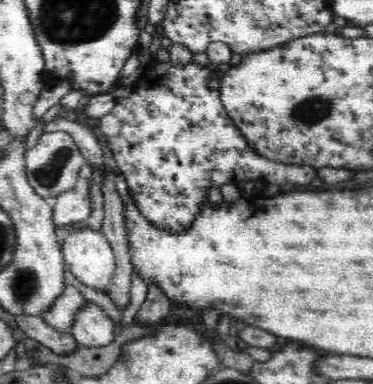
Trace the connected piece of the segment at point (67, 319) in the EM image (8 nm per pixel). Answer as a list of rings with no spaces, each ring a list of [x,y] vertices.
[[[67,285],[62,295],[55,301],[55,304],[48,308],[48,312],[42,314],[42,318],[52,328],[72,334],[74,318],[86,304],[87,301],[84,300],[80,290],[73,285]]]

